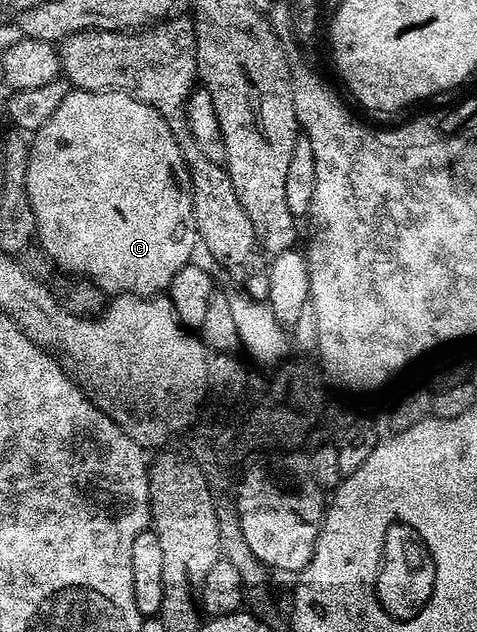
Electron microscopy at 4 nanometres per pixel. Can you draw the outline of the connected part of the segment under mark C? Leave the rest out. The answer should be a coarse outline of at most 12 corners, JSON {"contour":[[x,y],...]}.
{"contour":[[70,90],[31,137],[53,265],[159,296],[198,248],[157,108]]}

